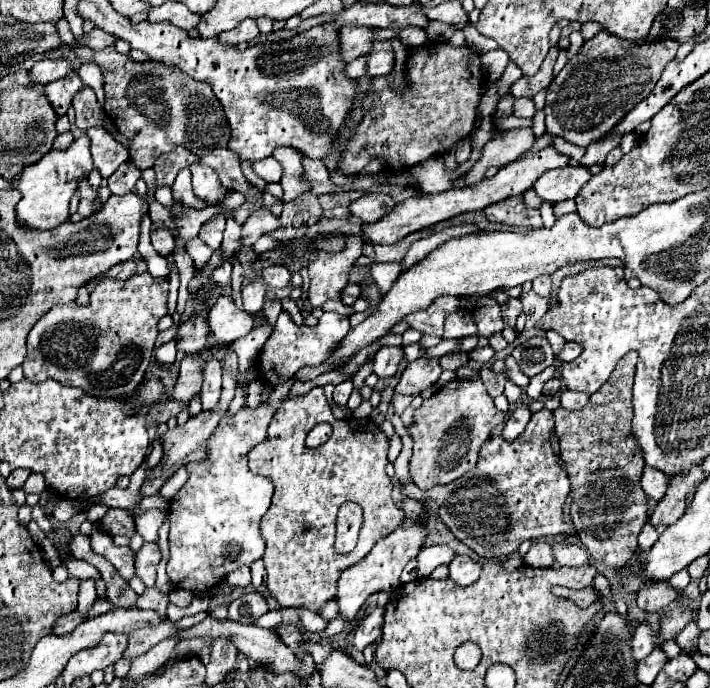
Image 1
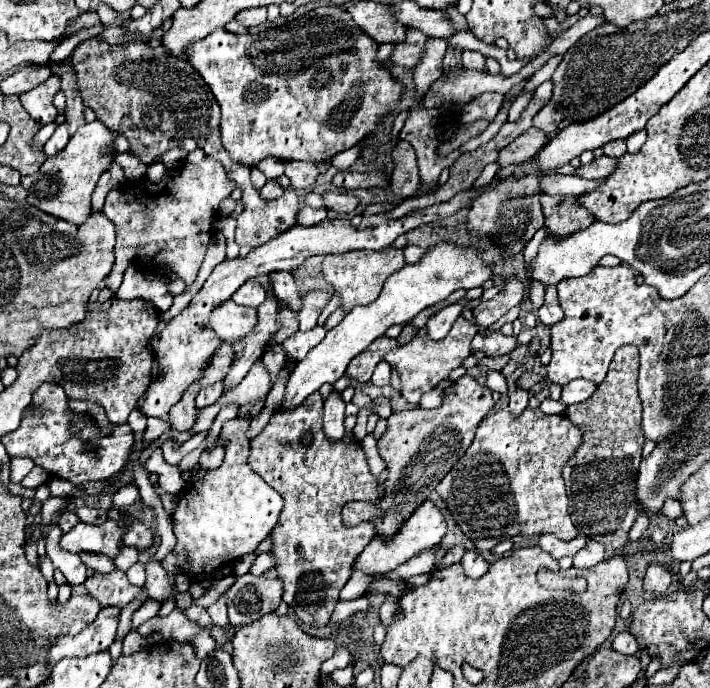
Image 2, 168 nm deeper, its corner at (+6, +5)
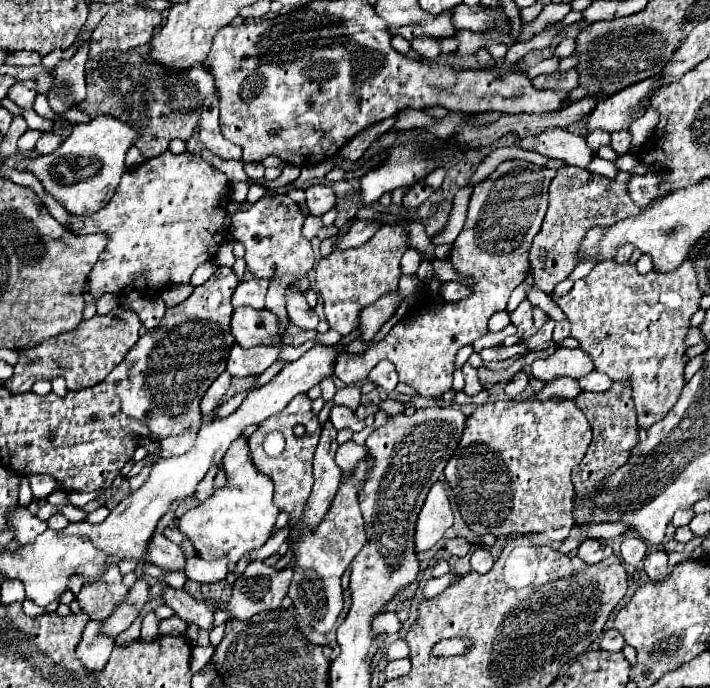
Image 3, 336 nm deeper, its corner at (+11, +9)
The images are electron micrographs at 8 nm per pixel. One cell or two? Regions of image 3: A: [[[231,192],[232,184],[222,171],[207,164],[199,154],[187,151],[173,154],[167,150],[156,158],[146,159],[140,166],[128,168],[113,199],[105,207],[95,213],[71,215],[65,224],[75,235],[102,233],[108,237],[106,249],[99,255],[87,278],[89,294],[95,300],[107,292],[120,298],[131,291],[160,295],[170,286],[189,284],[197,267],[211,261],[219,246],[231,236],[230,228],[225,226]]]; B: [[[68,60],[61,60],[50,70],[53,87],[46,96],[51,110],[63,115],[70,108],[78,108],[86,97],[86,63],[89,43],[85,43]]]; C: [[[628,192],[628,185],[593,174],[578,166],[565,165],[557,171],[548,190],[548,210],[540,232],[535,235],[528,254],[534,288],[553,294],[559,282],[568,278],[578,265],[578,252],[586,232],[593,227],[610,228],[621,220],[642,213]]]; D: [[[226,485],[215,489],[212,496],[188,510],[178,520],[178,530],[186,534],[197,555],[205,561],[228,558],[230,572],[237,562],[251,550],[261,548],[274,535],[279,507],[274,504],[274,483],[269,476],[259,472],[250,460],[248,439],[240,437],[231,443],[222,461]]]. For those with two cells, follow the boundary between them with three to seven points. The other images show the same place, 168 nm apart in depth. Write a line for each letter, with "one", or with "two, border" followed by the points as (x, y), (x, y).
A: one
B: one
C: one
D: one

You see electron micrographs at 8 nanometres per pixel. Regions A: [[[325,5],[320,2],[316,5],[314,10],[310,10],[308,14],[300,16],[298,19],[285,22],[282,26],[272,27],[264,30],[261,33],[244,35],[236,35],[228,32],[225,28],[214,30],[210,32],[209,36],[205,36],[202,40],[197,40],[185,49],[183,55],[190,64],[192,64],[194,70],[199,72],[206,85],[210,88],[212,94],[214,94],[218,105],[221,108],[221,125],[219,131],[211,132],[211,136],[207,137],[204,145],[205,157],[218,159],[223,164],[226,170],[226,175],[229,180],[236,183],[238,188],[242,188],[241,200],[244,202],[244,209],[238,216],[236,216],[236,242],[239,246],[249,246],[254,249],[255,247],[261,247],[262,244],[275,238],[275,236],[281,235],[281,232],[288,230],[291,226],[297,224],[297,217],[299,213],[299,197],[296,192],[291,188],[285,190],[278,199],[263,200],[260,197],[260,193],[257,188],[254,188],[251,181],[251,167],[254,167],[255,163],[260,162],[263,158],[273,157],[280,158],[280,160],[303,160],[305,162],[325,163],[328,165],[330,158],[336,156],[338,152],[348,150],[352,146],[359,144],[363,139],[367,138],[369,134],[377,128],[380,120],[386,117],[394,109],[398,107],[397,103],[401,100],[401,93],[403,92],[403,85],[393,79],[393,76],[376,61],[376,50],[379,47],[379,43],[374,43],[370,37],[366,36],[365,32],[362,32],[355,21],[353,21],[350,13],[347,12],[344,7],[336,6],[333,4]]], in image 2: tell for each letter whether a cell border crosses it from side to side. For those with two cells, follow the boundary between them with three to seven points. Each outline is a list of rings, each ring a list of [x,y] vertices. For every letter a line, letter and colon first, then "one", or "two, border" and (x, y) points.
A: two, border (220, 130), (220, 140), (229, 157), (235, 162), (247, 164), (250, 167)

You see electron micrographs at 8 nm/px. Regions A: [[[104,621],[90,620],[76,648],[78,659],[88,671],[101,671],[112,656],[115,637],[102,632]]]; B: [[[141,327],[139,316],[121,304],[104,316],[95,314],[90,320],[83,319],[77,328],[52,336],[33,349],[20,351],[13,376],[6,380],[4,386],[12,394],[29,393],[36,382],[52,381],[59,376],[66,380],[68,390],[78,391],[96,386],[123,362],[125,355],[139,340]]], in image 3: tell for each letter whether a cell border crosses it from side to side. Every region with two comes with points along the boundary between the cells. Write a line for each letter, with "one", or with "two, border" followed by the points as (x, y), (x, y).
A: one
B: one

